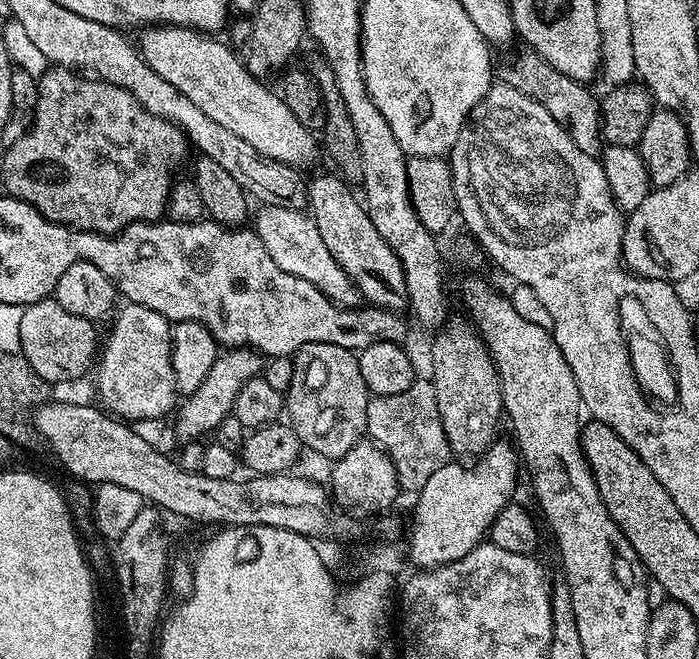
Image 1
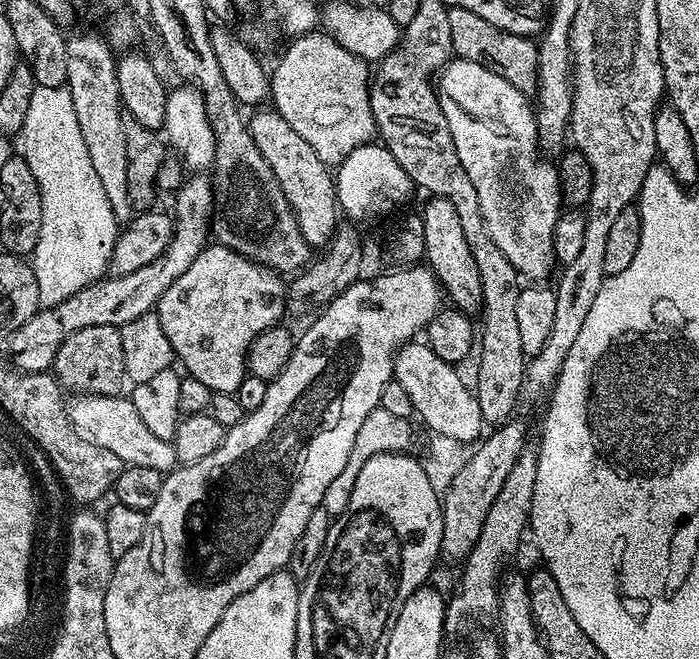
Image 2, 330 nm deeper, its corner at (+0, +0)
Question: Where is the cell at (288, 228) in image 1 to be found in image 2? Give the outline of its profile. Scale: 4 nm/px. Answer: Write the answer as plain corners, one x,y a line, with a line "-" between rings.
409,342
404,345
396,354
394,361
394,380
395,383
402,386
402,390
406,390
406,394
412,403
413,413
424,419
424,424
428,427
429,433
437,432
444,434
449,438
456,438
458,442
465,445
471,445
473,442
481,439
482,433
485,431
486,425
482,418
482,410
478,410
478,402
476,401
476,393
471,387
464,385
464,380
455,372
453,365
447,360
443,360
435,353
427,343

